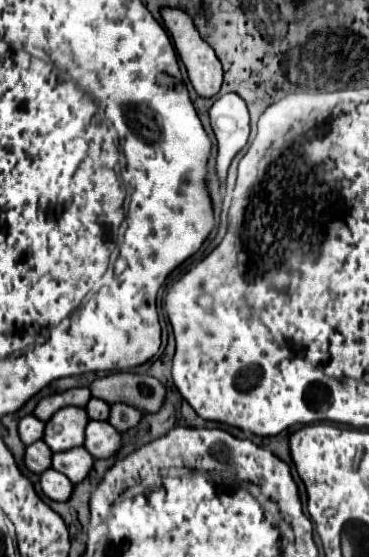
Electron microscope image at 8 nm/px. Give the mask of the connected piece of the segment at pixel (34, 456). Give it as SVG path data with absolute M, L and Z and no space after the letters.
M37 440L25 448L25 466L35 474L45 472L51 466L51 454L51 448L43 440Z

